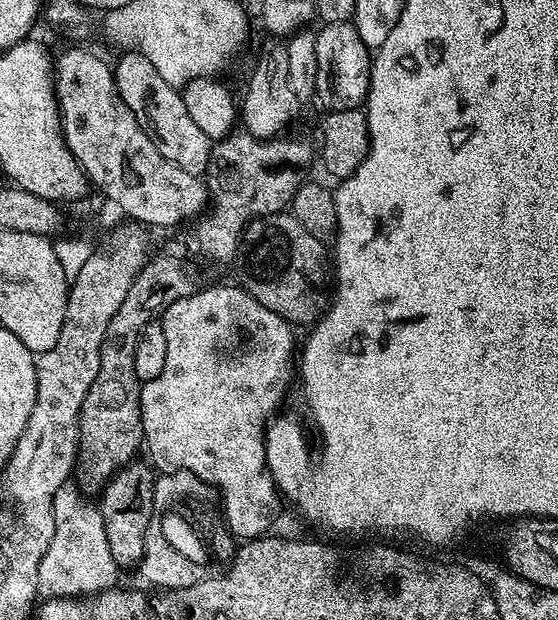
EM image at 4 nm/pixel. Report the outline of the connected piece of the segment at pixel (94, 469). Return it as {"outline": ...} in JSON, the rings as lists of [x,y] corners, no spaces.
{"outline":[[[171,243],[164,251],[159,251],[156,255],[152,254],[143,264],[133,285],[129,285],[129,294],[125,297],[125,301],[121,301],[121,309],[117,309],[117,313],[113,313],[113,321],[109,321],[109,329],[105,329],[105,341],[101,341],[101,365],[97,373],[97,381],[93,381],[93,385],[89,385],[89,393],[85,393],[85,401],[79,410],[77,471],[78,474],[83,474],[84,484],[82,483],[82,486],[84,488],[102,488],[119,468],[126,467],[128,463],[132,462],[138,456],[135,454],[141,451],[144,446],[141,405],[139,404],[141,381],[135,376],[133,369],[137,341],[141,337],[141,329],[145,329],[147,323],[156,322],[167,310],[169,304],[181,297],[191,295],[196,290],[197,283],[191,280],[191,275],[187,272],[187,255],[183,252],[182,245]]]}

